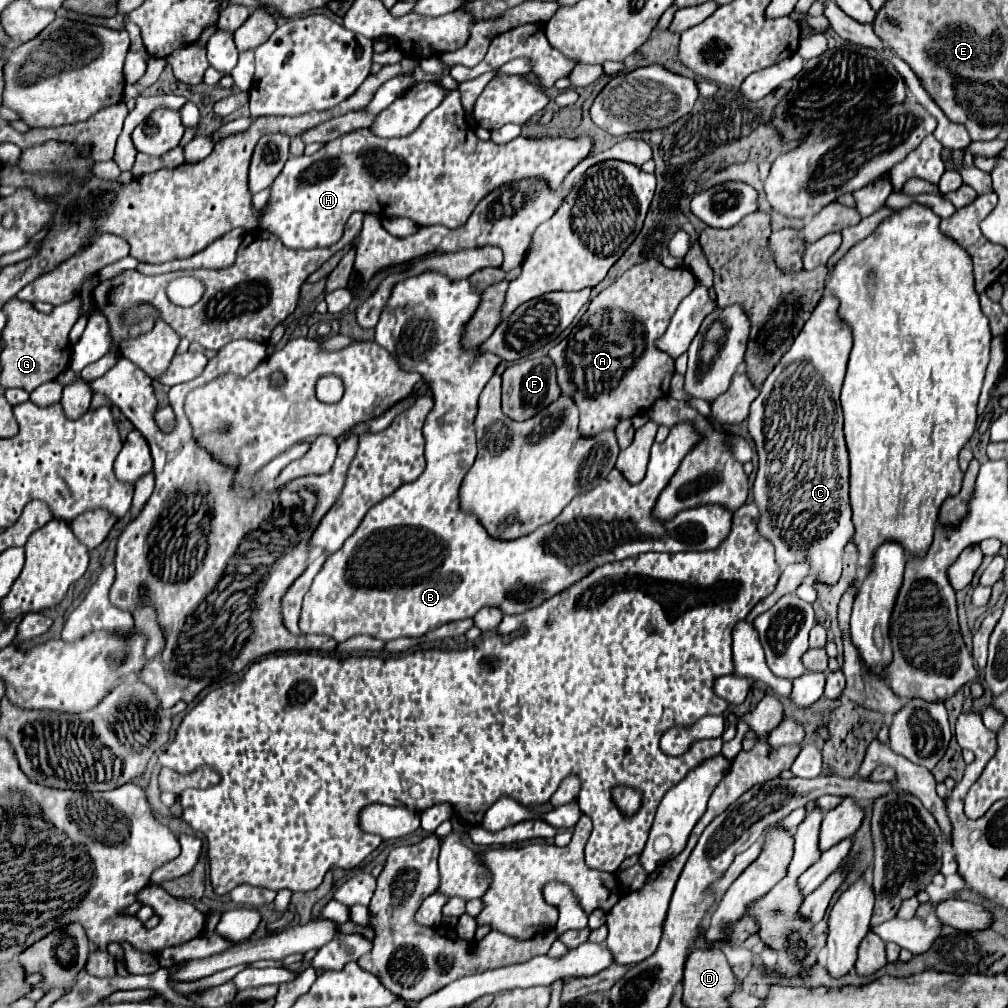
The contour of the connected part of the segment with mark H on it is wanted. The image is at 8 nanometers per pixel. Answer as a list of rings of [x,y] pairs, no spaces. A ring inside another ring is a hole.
[[[448,91],[448,93],[446,93],[446,99],[444,99],[434,111],[430,111],[430,113],[426,115],[426,119],[420,123],[420,127],[418,127],[414,133],[410,133],[408,137],[400,137],[400,139],[380,139],[380,137],[372,135],[368,129],[356,129],[356,131],[352,131],[352,133],[346,135],[346,137],[338,137],[338,139],[326,143],[318,153],[314,153],[314,155],[310,155],[310,157],[306,157],[306,155],[304,155],[304,157],[290,157],[290,159],[286,161],[284,169],[280,171],[280,175],[278,175],[278,177],[274,179],[274,183],[270,185],[270,199],[268,199],[268,205],[266,205],[264,213],[262,213],[262,217],[260,217],[260,229],[274,233],[274,235],[276,235],[280,241],[284,241],[284,245],[288,245],[290,249],[316,249],[316,247],[330,247],[330,245],[334,245],[334,243],[342,237],[344,225],[346,225],[348,217],[350,217],[354,211],[370,213],[370,215],[376,215],[376,217],[380,217],[380,219],[408,217],[408,219],[412,219],[412,221],[414,221],[416,225],[420,225],[420,227],[424,227],[424,225],[446,225],[446,227],[454,229],[454,227],[464,225],[466,219],[470,217],[470,213],[474,211],[474,207],[478,205],[478,201],[484,199],[490,191],[498,189],[500,185],[534,177],[534,179],[542,179],[542,181],[548,185],[550,191],[560,189],[562,179],[566,177],[566,173],[568,173],[578,161],[582,161],[582,159],[588,155],[590,147],[592,147],[592,139],[588,139],[588,137],[584,137],[584,139],[562,139],[562,137],[556,137],[556,139],[548,139],[548,137],[546,137],[546,139],[524,139],[524,137],[516,137],[516,139],[512,139],[510,143],[504,143],[504,145],[496,145],[496,143],[492,143],[492,141],[480,141],[480,139],[474,135],[474,131],[468,129],[468,125],[466,125],[466,121],[464,121],[464,109],[462,109],[462,105],[460,105],[460,93],[458,93],[458,91]]]

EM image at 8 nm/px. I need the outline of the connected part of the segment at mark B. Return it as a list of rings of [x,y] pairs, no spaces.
[[[422,273],[394,287],[374,329],[374,341],[386,351],[394,351],[394,357],[404,371],[422,373],[432,387],[434,411],[430,411],[424,425],[426,469],[416,481],[404,483],[390,497],[374,505],[358,529],[346,539],[342,549],[326,559],[304,597],[300,615],[300,629],[304,635],[324,633],[336,643],[342,643],[354,635],[370,635],[380,641],[422,637],[448,621],[474,617],[482,607],[498,607],[510,615],[534,609],[552,595],[564,591],[568,585],[586,577],[592,569],[610,561],[622,561],[646,551],[714,551],[728,537],[732,511],[720,505],[688,509],[666,523],[656,521],[650,513],[660,491],[678,469],[682,457],[698,441],[696,431],[688,423],[672,427],[664,443],[652,445],[648,471],[640,483],[632,485],[618,469],[612,469],[598,487],[576,497],[576,501],[572,501],[564,513],[560,513],[560,517],[526,537],[514,541],[496,541],[488,537],[476,517],[462,513],[458,505],[458,487],[476,459],[476,435],[472,421],[476,415],[478,395],[500,363],[500,357],[492,353],[478,355],[476,351],[460,349],[464,325],[476,311],[478,301],[480,293],[470,289],[468,279],[450,281],[440,273]]]

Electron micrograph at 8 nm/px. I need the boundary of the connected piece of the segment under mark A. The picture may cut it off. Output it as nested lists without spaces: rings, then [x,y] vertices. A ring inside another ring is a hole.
[[[646,259],[592,299],[590,307],[596,309],[584,313],[574,327],[576,331],[548,351],[558,371],[562,395],[570,397],[580,411],[582,437],[612,431],[620,421],[634,413],[646,413],[660,397],[668,395],[674,357],[658,349],[656,341],[666,333],[680,301],[694,285],[696,277],[690,269],[668,269],[658,259]],[[616,335],[624,335],[620,343],[614,341]]]

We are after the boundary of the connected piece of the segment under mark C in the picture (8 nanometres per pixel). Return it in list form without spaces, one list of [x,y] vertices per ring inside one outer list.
[[[824,295],[818,305],[814,307],[810,319],[804,323],[800,335],[794,339],[792,347],[786,351],[786,355],[780,359],[780,363],[774,367],[774,371],[768,375],[768,379],[764,381],[762,389],[760,389],[760,395],[752,401],[752,407],[750,407],[750,415],[748,415],[748,431],[754,439],[754,445],[756,445],[756,451],[758,451],[758,473],[756,473],[756,479],[754,479],[754,503],[758,505],[760,509],[760,525],[758,525],[758,531],[760,535],[764,535],[774,547],[776,547],[776,563],[780,565],[780,569],[784,569],[786,565],[790,563],[796,563],[796,561],[804,561],[804,559],[810,559],[812,563],[812,571],[814,575],[818,577],[820,583],[824,585],[836,585],[838,579],[840,579],[840,573],[842,573],[842,555],[844,555],[844,547],[848,541],[852,541],[854,537],[854,525],[852,525],[852,519],[850,519],[850,487],[848,487],[848,479],[850,479],[850,471],[848,471],[848,447],[846,447],[846,439],[844,439],[844,417],[842,417],[842,407],[840,407],[840,387],[842,387],[842,381],[844,381],[844,373],[846,373],[846,363],[848,363],[848,355],[850,355],[850,349],[852,349],[852,333],[850,329],[838,319],[838,301],[836,297],[830,297],[830,295]]]

